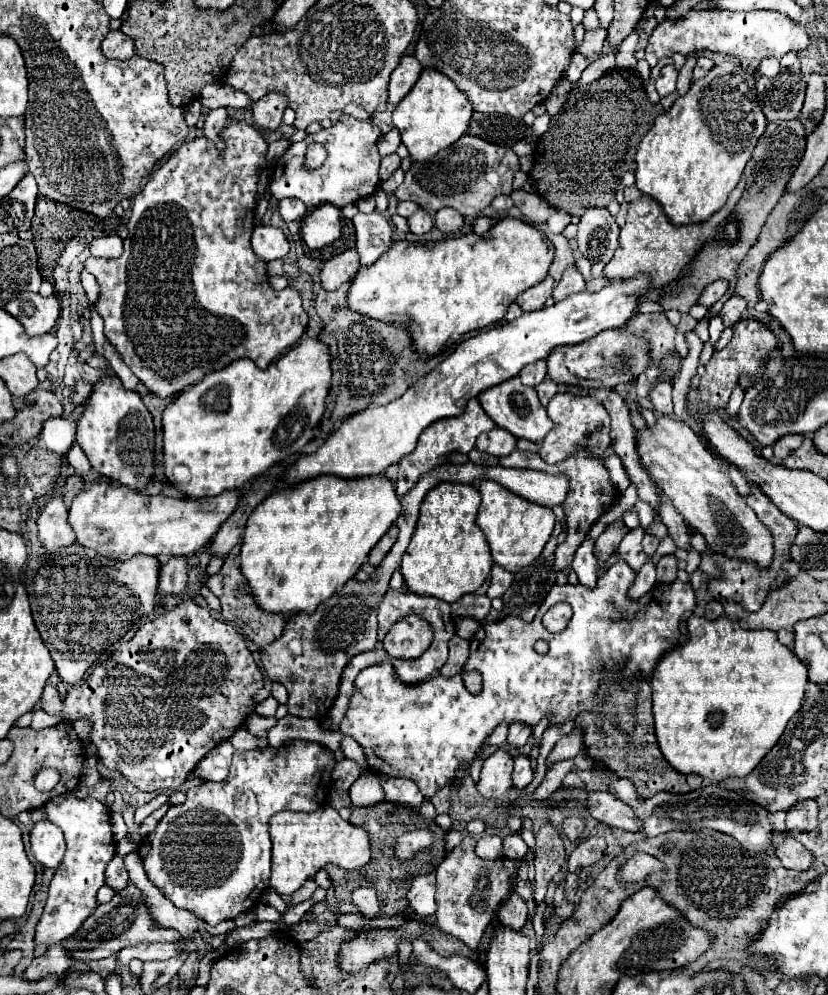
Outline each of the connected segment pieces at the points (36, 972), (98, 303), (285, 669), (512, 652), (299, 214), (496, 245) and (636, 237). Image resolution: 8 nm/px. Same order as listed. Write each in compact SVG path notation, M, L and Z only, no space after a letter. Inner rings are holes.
M54 943L46 951L46 955L34 957L30 967L22 975L26 979L40 979L42 975L48 975L48 973L64 975L66 971L70 971L72 963L74 963L74 959L70 957L70 951L66 951L66 947L62 947L62 943Z
M238 121L238 123L230 123L224 129L222 139L226 141L224 153L218 153L216 145L210 139L200 137L200 139L194 139L192 143L184 143L160 169L156 169L150 175L148 183L134 197L132 217L128 221L128 237L124 239L122 257L108 259L108 261L96 259L96 257L86 259L86 269L96 277L98 285L100 285L100 293L98 293L98 299L94 301L94 309L104 319L104 333L106 333L108 341L116 347L116 351L120 353L122 361L130 367L130 371L148 387L148 391L152 395L158 395L158 397L176 397L178 393L182 393L190 385L204 379L204 375L224 369L226 365L230 365L238 357L248 357L256 363L256 367L266 369L282 351L286 351L298 343L298 339L304 335L306 323L308 323L308 315L302 307L300 293L294 287L286 287L282 291L274 291L274 289L266 287L268 285L266 283L266 279L268 279L266 263L250 251L250 235L254 231L254 209L256 209L256 181L258 181L258 167L264 163L266 149L268 149L266 137L258 127Z
M472 461L464 463L464 465L442 465L436 467L434 471L422 475L422 479L416 483L414 489L410 489L404 497L402 497L402 513L396 519L396 525L400 529L398 539L394 543L394 547L390 549L390 553L384 557L384 561L376 567L376 571L370 575L370 579L366 583L360 583L356 579L350 579L342 589L338 589L326 603L318 605L318 611L314 615L294 615L288 619L280 639L276 639L274 643L270 643L270 647L266 647L262 651L262 665L266 669L266 675L270 677L270 681L282 683L288 689L288 713L296 715L296 717L304 717L304 719L322 719L328 709L332 707L336 695L338 695L338 683L340 683L340 673L346 667L346 663L364 651L372 651L378 643L378 605L384 597L384 593L388 591L388 583L392 573L400 567L400 559L410 543L410 537L414 533L416 521L418 521L418 509L420 503L424 499L424 495L444 483L444 481L456 481L456 483L472 483L476 479L482 479L482 465L474 465ZM292 639L300 639L302 641L302 653L294 655L290 651L290 641Z
M616 561L600 577L594 589L586 585L566 583L562 587L552 587L546 601L540 605L532 623L524 623L518 617L504 617L492 625L482 625L470 641L470 655L460 673L454 677L434 675L420 685L402 685L394 675L390 663L378 663L358 673L354 681L354 695L350 699L346 717L342 719L342 733L356 739L370 763L370 769L394 777L406 777L418 785L424 797L432 797L444 785L454 783L456 771L462 765L470 765L478 749L486 743L490 733L502 723L524 723L536 727L542 717L550 719L550 727L572 721L580 709L596 711L608 717L618 731L630 741L634 735L634 709L638 683L656 667L658 659L678 645L680 639L680 619L686 611L696 605L694 589L690 583L676 579L672 585L654 585L648 595L640 599L630 599L628 591L636 579L634 569L626 561ZM556 603L568 603L574 611L568 627L560 633L550 633L542 627L542 615ZM614 613L622 613L622 619L612 619ZM538 639L548 641L548 653L540 655L534 649ZM478 669L484 677L482 691L478 695L468 693L464 687L464 673Z
M284 199L278 203L278 207L284 223L292 223L292 221L300 223L308 215L308 209L300 199Z
M514 217L498 221L482 237L468 233L436 243L396 241L378 263L356 273L346 307L408 329L414 353L428 359L462 335L502 321L508 305L548 275L552 259L554 247L550 239Z
M742 177L738 187L730 193L722 211L714 213L702 225L700 223L698 225L682 225L682 227L672 225L668 221L668 217L664 215L660 203L648 195L642 195L640 199L632 201L630 209L628 209L626 225L620 229L620 239L618 239L620 245L618 245L614 257L606 263L604 277L626 281L626 279L632 279L634 275L646 275L650 279L650 287L654 287L654 293L658 293L664 285L672 283L684 271L686 263L690 263L690 259L694 259L694 255L702 247L702 241L706 241L708 237L714 237L716 227L730 215L730 211L740 201L740 197L744 193L744 185L746 185L746 179Z

